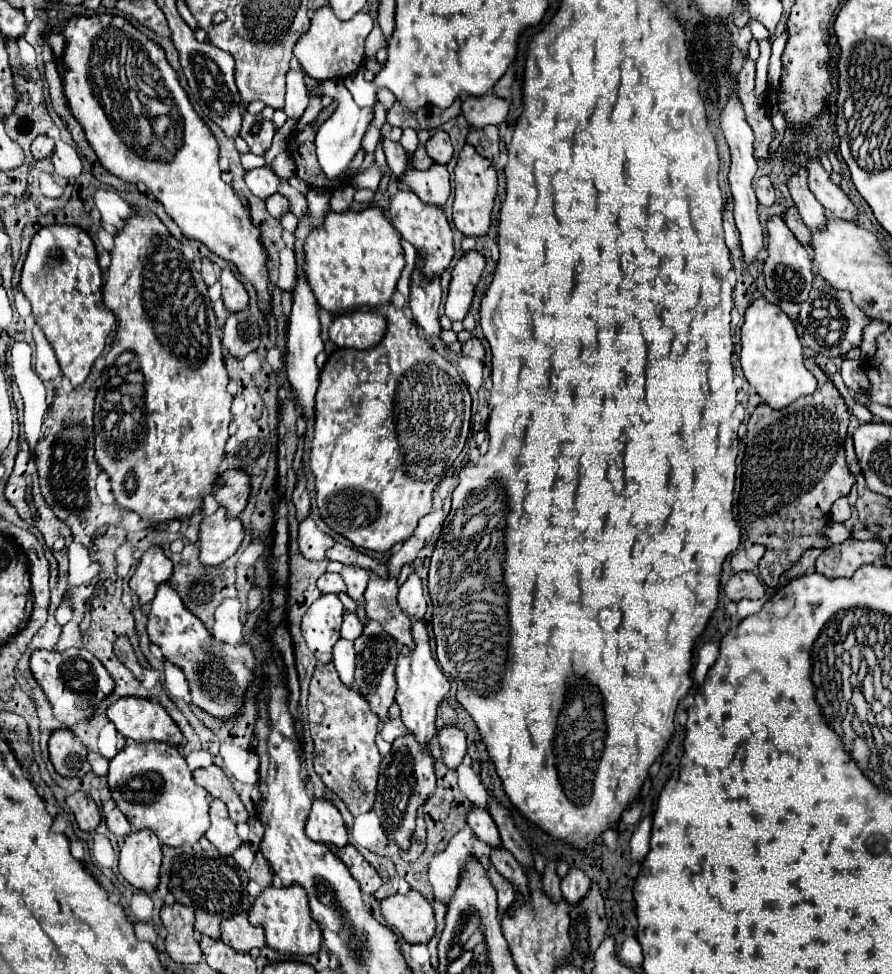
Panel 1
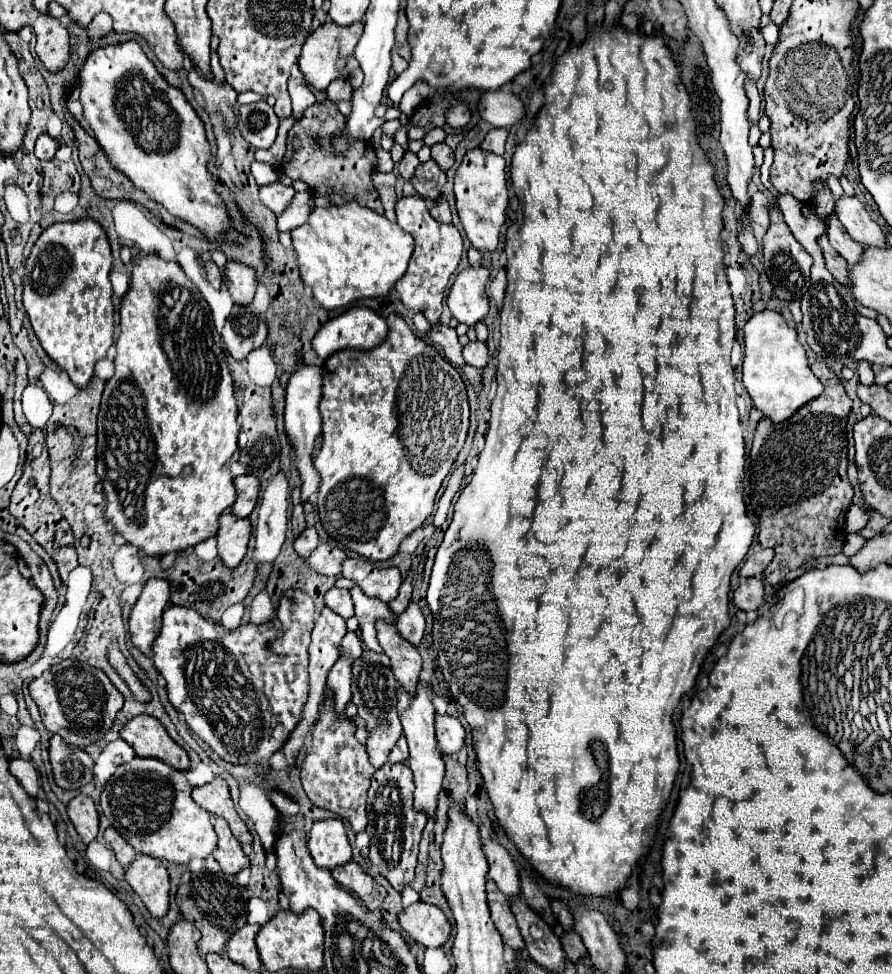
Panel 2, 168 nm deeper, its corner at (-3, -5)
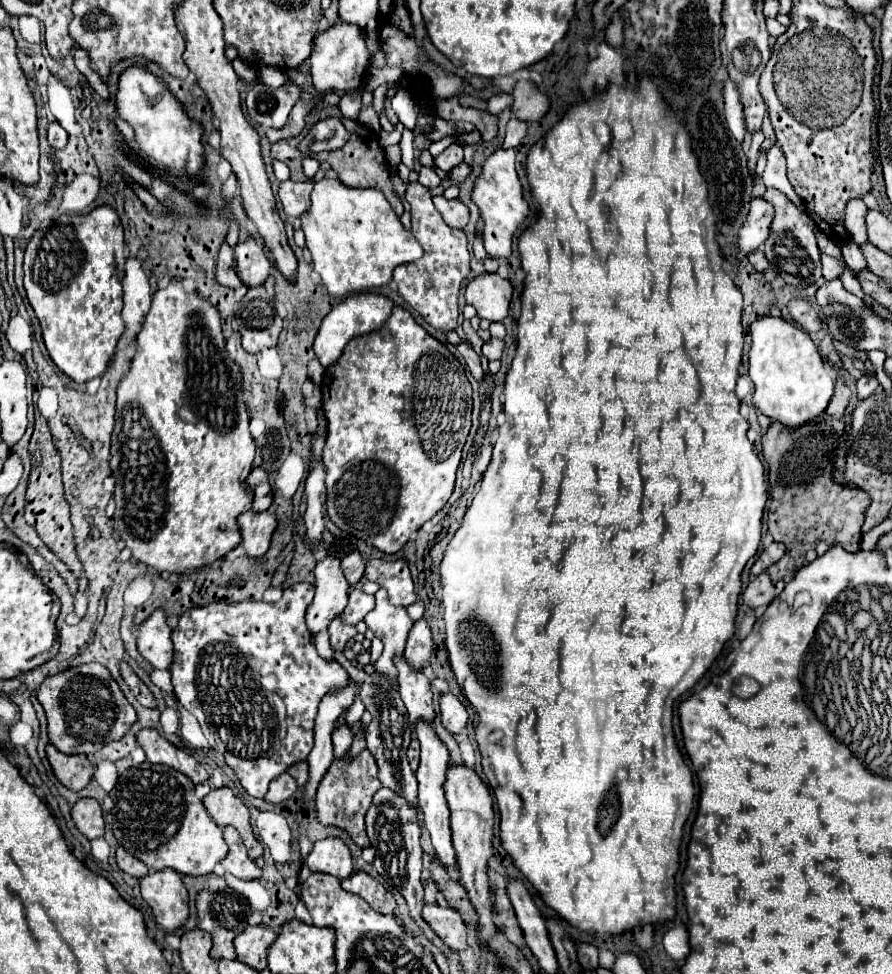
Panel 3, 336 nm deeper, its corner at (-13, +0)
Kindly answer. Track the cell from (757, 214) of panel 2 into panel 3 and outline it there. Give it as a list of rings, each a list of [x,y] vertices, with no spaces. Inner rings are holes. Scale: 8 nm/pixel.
[[[763,198],[751,200],[751,210],[747,220],[739,230],[739,250],[749,256],[753,254],[769,236],[769,224],[773,220],[773,206]]]

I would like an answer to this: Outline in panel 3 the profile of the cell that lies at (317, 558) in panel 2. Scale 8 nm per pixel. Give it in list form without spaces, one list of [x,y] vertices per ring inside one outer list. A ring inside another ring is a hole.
[[[351,552],[351,554],[347,554],[341,560],[341,568],[345,572],[345,578],[347,578],[349,586],[353,588],[361,580],[361,576],[365,572],[365,562],[363,562],[363,558],[361,558],[359,552]]]

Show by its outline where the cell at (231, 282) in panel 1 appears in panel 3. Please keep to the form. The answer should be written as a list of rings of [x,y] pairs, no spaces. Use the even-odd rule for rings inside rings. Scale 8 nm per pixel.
[[[245,236],[233,250],[235,250],[237,274],[243,280],[243,284],[249,288],[263,284],[267,280],[271,262],[263,254],[263,248],[257,244],[257,240],[253,236]]]

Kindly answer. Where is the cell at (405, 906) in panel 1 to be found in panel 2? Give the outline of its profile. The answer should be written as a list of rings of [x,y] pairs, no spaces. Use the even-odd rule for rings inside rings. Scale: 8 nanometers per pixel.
[[[417,901],[403,909],[399,915],[401,929],[419,945],[441,947],[451,933],[451,925],[443,911],[435,905]]]

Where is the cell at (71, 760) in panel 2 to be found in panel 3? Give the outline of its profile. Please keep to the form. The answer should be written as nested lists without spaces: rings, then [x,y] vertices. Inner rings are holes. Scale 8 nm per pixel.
[[[47,744],[45,750],[47,750],[47,760],[53,768],[53,774],[65,788],[79,792],[89,784],[93,776],[93,764],[87,760],[87,756],[63,754],[53,744]]]

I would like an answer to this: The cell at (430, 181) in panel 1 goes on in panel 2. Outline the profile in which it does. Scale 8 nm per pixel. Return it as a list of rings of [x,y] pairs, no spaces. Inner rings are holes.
[[[439,199],[439,203],[435,203],[435,207],[431,209],[431,217],[441,221],[441,223],[451,223],[451,209],[449,203],[445,199]]]

